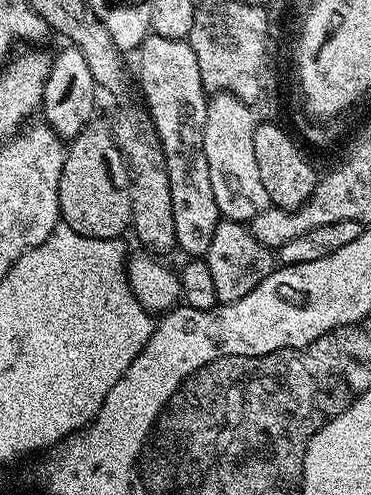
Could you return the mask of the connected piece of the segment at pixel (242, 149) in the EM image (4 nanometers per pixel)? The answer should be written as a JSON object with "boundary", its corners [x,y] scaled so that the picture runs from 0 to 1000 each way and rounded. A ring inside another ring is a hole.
{"boundary":[[[580,188],[558,202],[547,307],[563,325],[563,374],[593,436],[628,451],[674,453],[693,430],[730,416],[725,390],[693,341],[693,309],[682,309],[682,269],[693,232],[668,210],[609,188]]]}

